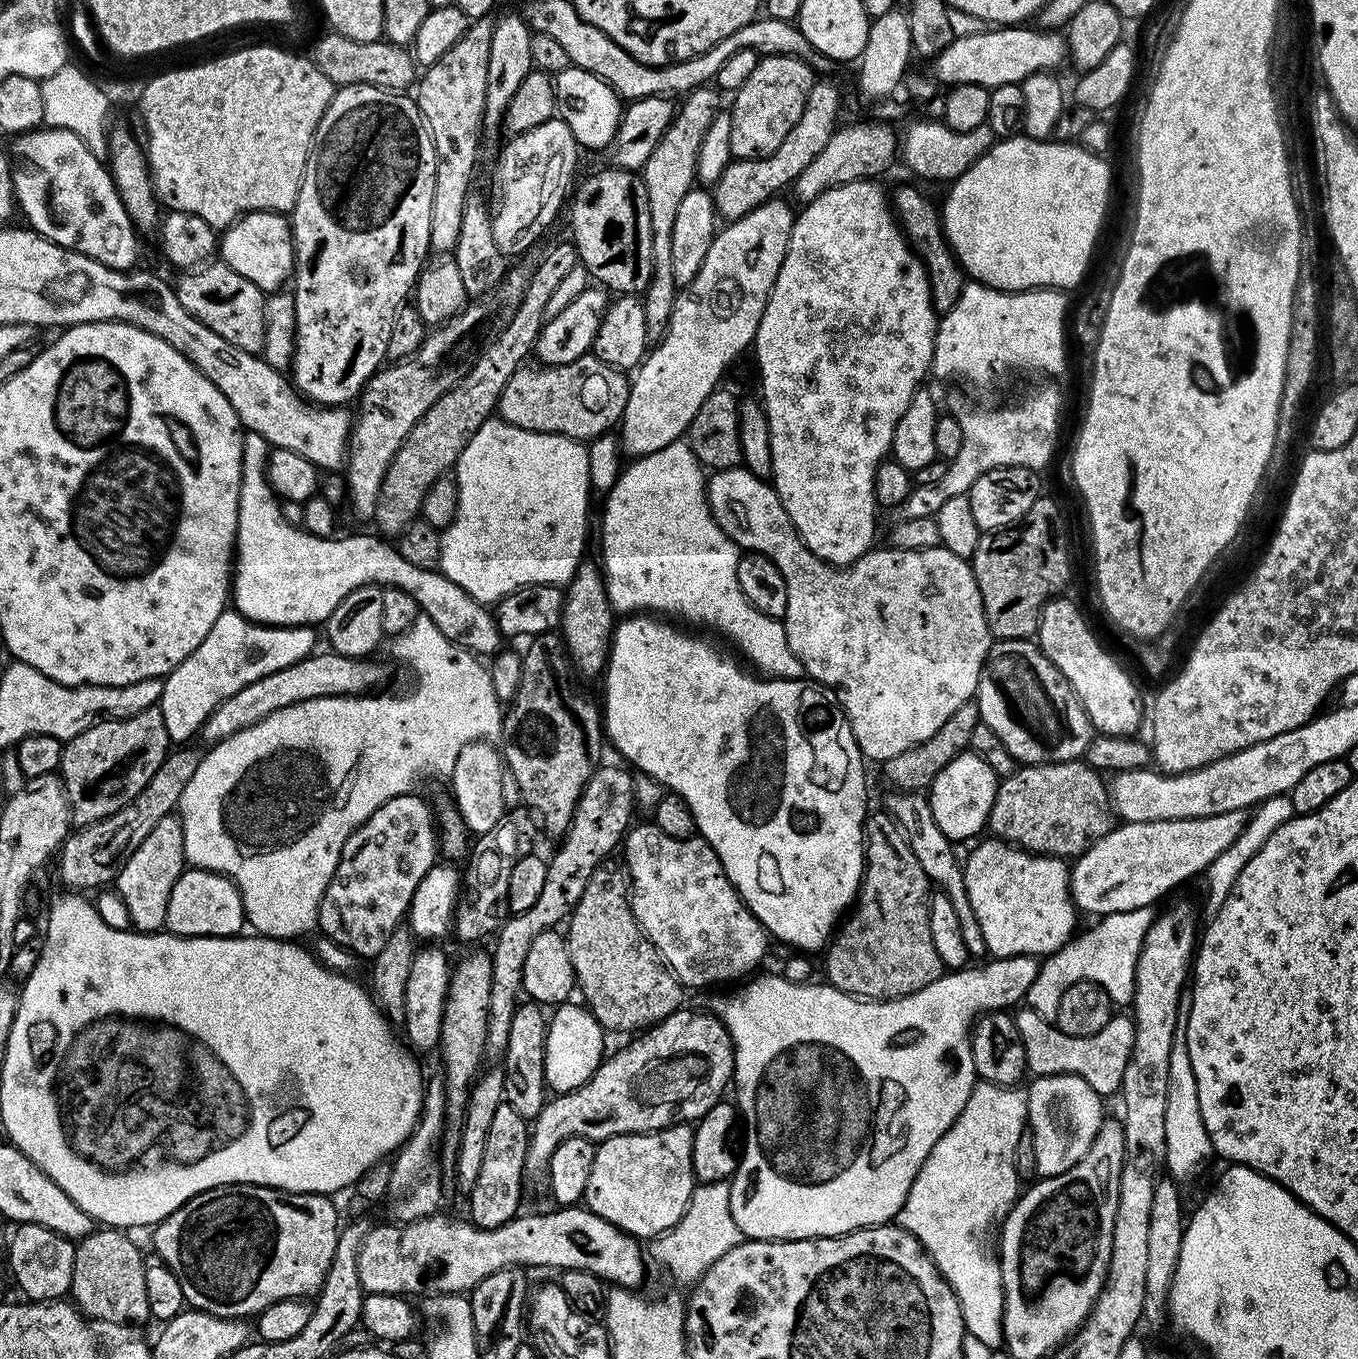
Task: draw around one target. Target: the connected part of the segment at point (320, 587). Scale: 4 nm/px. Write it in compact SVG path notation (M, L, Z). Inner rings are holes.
M248 432L242 442L242 466L244 472L240 475L240 493L238 494L238 526L236 527L236 543L234 545L234 575L230 580L230 596L234 601L235 611L241 616L245 616L248 620L254 621L255 624L271 624L277 628L299 628L301 626L320 626L327 621L330 614L334 614L334 610L338 606L338 602L342 602L342 598L346 598L346 594L350 594L354 590L358 590L364 584L374 584L377 586L387 586L397 588L398 590L406 590L406 594L410 594L410 598L414 598L414 602L418 602L421 613L430 618L430 622L434 622L434 626L438 626L438 630L442 630L445 640L449 640L451 644L455 644L457 648L468 654L475 654L480 658L492 658L496 656L502 648L502 637L500 628L496 624L493 613L489 611L485 605L478 603L470 594L466 594L466 590L462 590L462 586L458 586L454 582L450 582L450 578L446 578L443 572L439 570L422 570L422 566L414 566L410 562L406 562L406 558L402 558L399 547L395 543L389 542L387 539L376 536L344 536L341 540L337 538L325 538L323 536L313 536L312 533L304 531L303 527L291 524L286 517L280 513L282 507L281 501L278 499L272 487L268 484L266 469L268 467L268 454L270 445L267 440L263 440L258 434Z

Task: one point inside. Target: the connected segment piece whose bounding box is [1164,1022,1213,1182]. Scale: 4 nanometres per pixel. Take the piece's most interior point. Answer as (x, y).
(1188, 1146)

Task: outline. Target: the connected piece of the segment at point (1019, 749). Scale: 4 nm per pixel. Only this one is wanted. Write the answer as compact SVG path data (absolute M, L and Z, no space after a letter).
M996 640L989 647L988 656L980 671L980 681L976 687L974 703L979 708L979 719L998 738L1002 738L1002 746L1010 750L1010 754L1021 765L1025 764L1057 764L1067 760L1079 760L1083 757L1094 735L1094 729L1086 710L1074 694L1070 682L1046 658L1039 643L1027 640Z

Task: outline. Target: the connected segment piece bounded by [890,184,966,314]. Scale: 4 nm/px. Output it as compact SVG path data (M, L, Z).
M904 184L896 193L891 193L890 203L905 238L912 245L912 251L924 261L934 310L937 314L954 310L966 283L966 273L948 244L941 209L937 205L935 208L912 184Z

